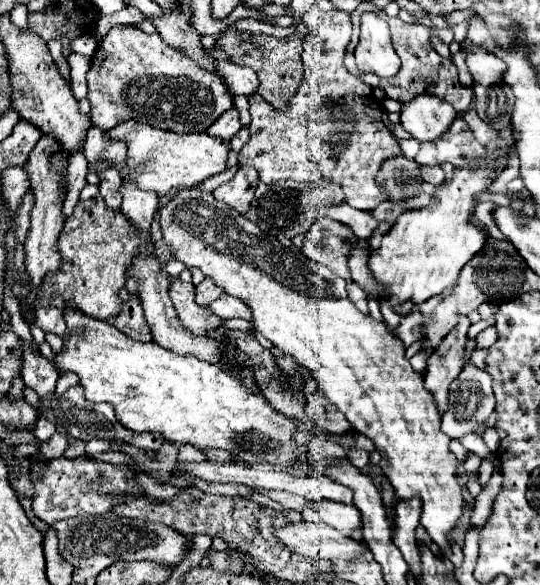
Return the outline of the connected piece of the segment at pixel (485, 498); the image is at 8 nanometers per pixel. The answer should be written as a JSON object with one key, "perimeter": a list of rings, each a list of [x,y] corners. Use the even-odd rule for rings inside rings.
{"perimeter":[[[492,473],[490,481],[482,487],[480,495],[476,497],[474,513],[472,513],[472,519],[470,519],[472,527],[486,523],[486,519],[488,519],[488,515],[492,511],[492,503],[496,499],[496,495],[500,493],[500,489],[502,489],[502,475],[500,473]]]}

